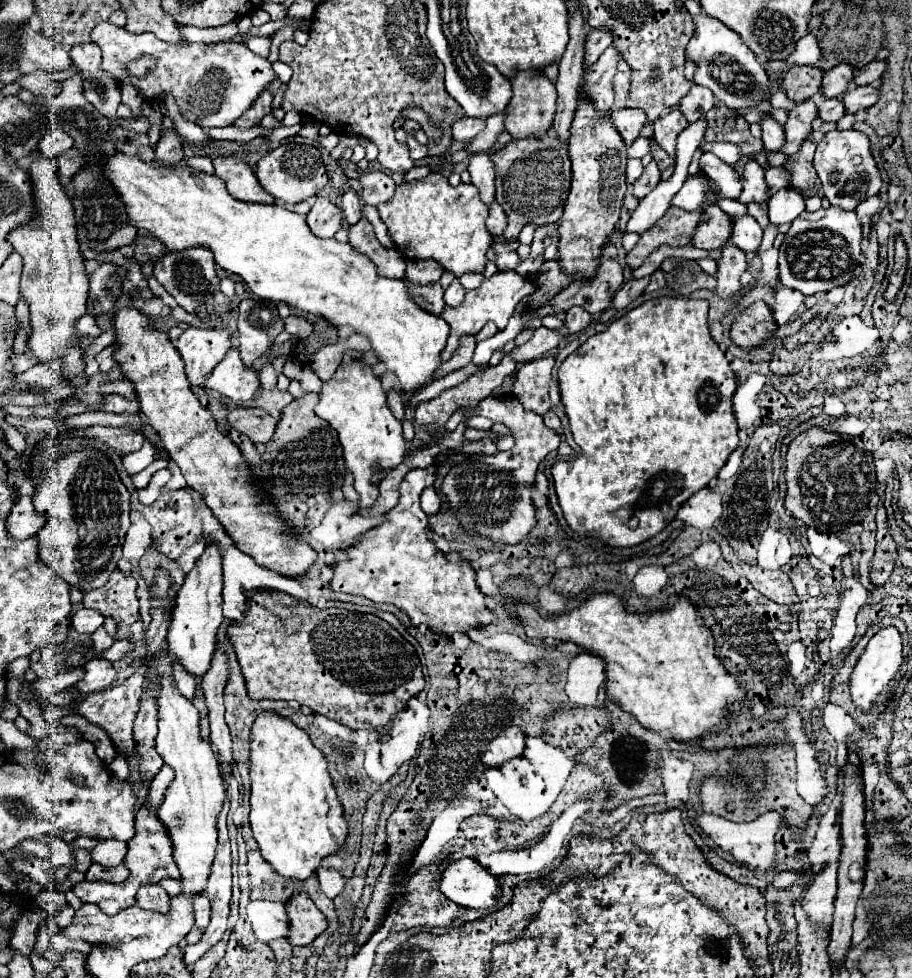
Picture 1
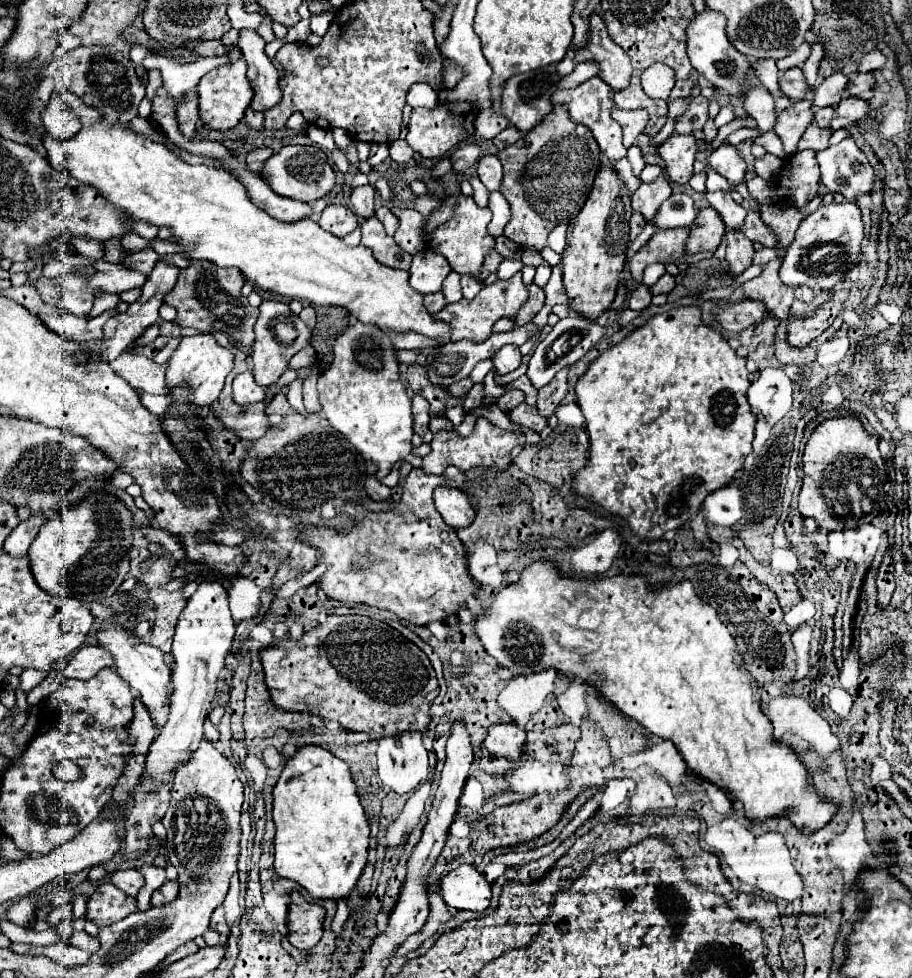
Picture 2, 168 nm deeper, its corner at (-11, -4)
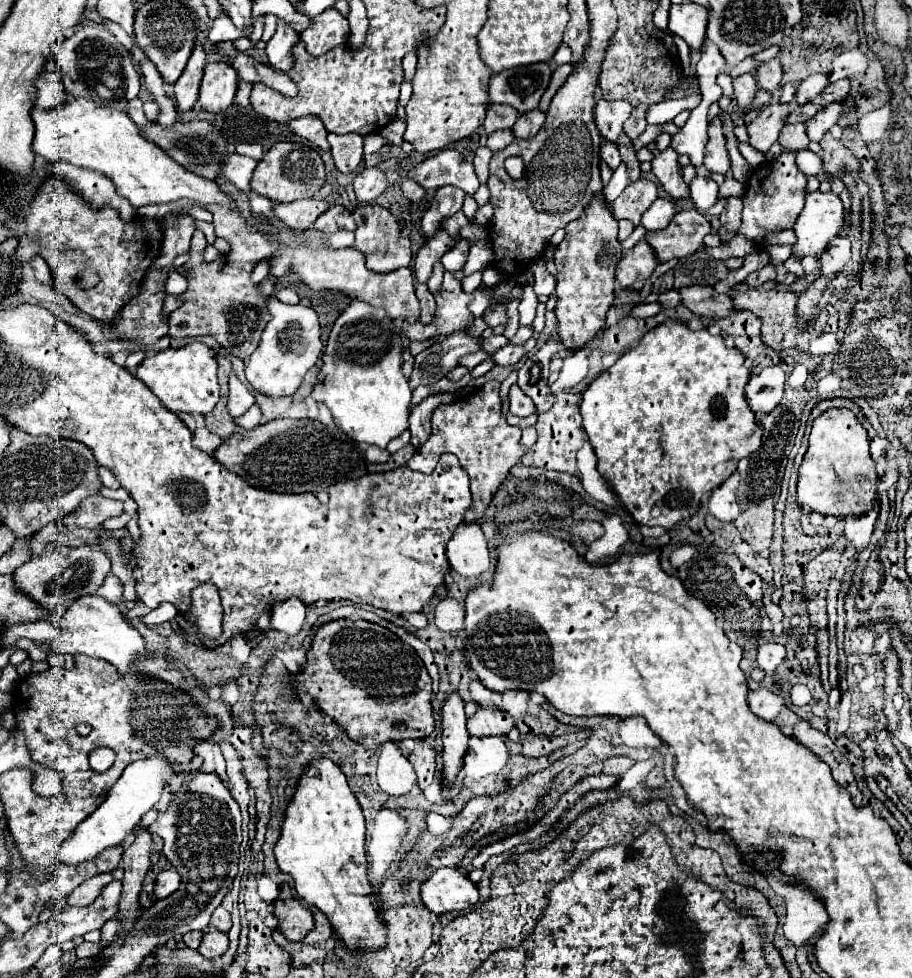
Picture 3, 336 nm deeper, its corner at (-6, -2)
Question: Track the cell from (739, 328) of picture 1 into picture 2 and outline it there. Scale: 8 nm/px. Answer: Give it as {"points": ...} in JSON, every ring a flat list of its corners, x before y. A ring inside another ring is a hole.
{"points":[[743,301,739,305,729,305,723,309,717,309,717,321,723,325,723,329,733,331,733,333,741,333,743,329,751,327,751,325,759,325,759,321,763,321,763,317,767,317,767,307,761,301]]}

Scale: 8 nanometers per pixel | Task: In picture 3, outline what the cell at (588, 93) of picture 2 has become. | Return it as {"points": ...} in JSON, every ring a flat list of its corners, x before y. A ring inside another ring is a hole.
{"points":[[602,141,602,149,600,149,600,155,602,155,602,159,608,163,608,167,612,169,612,171,616,171,618,169,618,165,620,165,620,153,618,153,618,147,614,145,614,143,610,143,610,141]]}

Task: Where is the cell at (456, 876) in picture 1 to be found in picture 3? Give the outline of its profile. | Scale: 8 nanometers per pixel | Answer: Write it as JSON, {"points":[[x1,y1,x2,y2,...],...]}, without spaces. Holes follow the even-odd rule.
{"points":[[444,867,424,881,422,903,436,915,462,911,478,903,478,887,456,867]]}

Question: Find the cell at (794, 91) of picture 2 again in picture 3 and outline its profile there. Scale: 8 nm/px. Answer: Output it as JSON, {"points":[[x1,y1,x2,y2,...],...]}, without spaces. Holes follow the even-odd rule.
{"points":[[770,59,770,61,762,63,762,65,758,65,754,75,756,75,756,83,762,89,766,89,768,93,774,93,774,95,778,93,780,79,782,79,782,65,780,65,778,59]]}

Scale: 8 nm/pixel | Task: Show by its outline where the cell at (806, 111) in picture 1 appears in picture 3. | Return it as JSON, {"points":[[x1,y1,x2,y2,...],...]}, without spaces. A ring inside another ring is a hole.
{"points":[[770,103,770,105,766,105,758,113,758,117,746,127,748,137,750,137,748,143,754,149,766,153,778,141,780,129,784,127,784,121,786,121,788,113,790,113,788,105,782,105,782,103]]}

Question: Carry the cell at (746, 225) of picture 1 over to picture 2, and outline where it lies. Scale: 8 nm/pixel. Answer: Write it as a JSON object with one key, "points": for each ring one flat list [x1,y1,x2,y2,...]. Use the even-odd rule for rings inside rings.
{"points":[[717,191,717,193,707,193,705,197,707,197,709,205,723,217,727,229,739,229,739,231,743,231,745,217,747,217,747,209,745,207,741,207,739,203,735,203,729,193]]}

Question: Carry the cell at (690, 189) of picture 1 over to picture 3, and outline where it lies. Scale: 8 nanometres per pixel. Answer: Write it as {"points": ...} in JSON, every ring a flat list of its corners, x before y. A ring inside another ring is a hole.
{"points":[[656,199,642,215,642,225,648,229,648,231,660,231,664,229,670,219,674,217,676,213,676,203,674,201,668,201,668,199]]}

